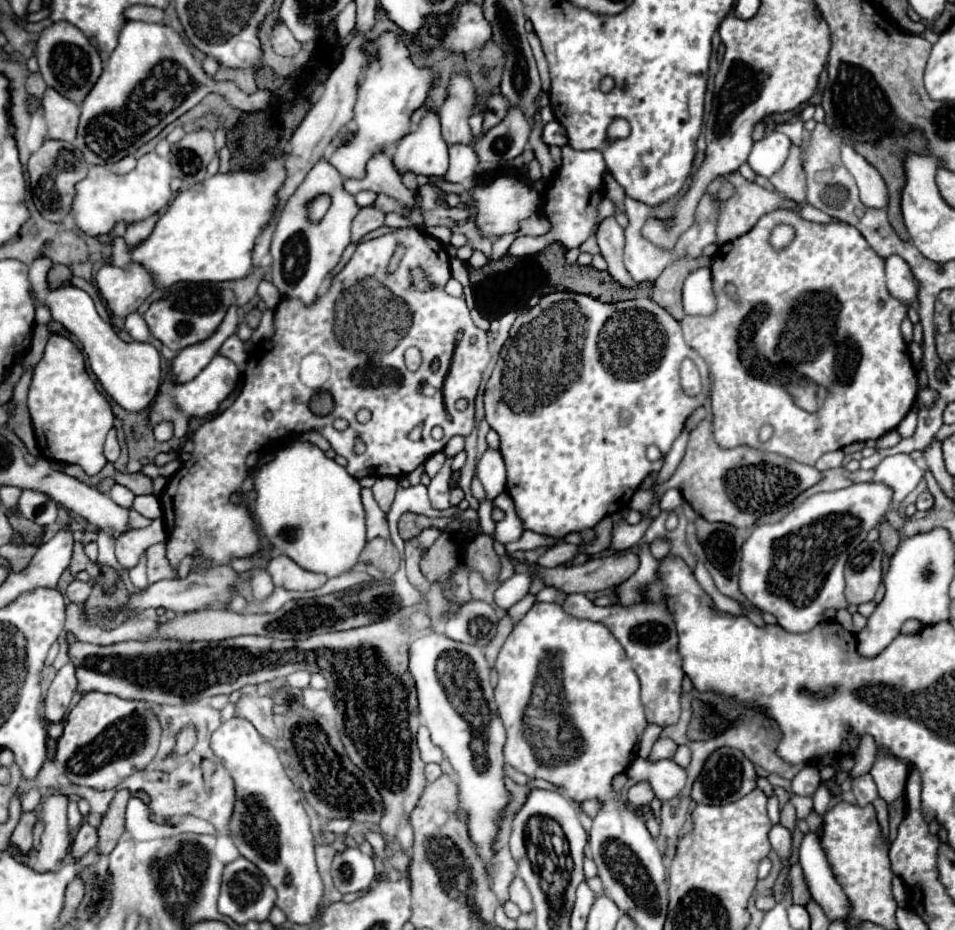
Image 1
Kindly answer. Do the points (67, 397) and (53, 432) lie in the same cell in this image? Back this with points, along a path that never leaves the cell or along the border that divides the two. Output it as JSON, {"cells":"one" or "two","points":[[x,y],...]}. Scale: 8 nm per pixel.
{"cells":"one","points":[[65,414]]}

